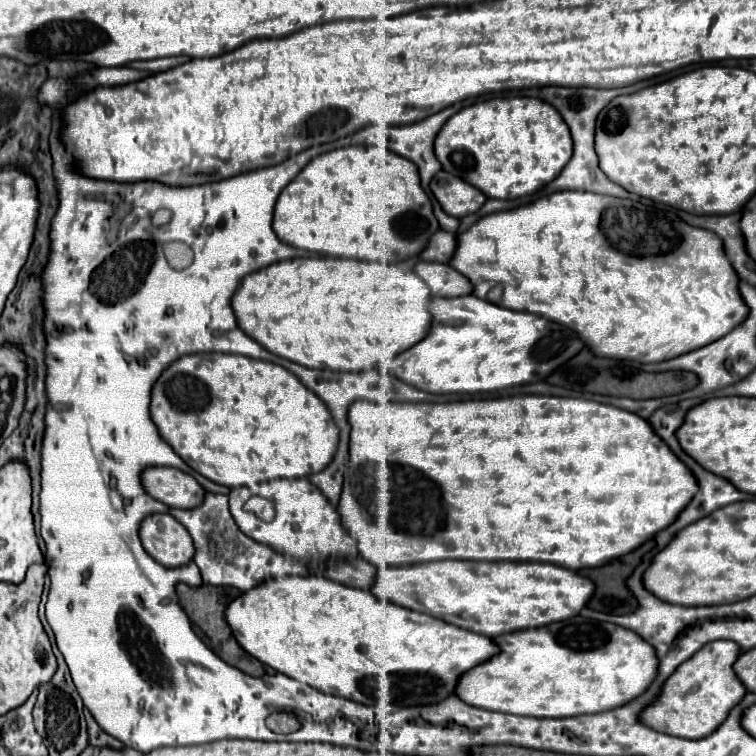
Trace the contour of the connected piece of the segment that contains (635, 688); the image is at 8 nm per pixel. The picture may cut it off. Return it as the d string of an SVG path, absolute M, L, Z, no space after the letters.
M581 616L549 624L545 628L527 628L521 632L507 632L493 638L499 652L485 664L471 668L457 684L457 696L485 710L533 716L533 718L567 718L577 714L605 712L623 706L647 690L657 674L657 656L653 646L635 632L611 622L587 620Z

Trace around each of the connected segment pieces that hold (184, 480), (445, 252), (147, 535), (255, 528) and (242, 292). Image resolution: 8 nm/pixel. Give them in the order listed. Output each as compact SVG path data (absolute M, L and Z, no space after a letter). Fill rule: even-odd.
M167 466L145 468L141 474L141 484L151 498L167 504L169 508L195 508L205 496L205 490L193 476Z
M439 228L433 234L433 240L429 240L429 248L425 248L425 252L421 252L419 258L447 264L453 256L455 248L457 248L457 236L453 232L445 232Z
M151 514L139 526L139 538L145 552L163 566L183 566L191 562L195 548L183 524L171 514Z
M277 478L277 480L269 480L269 482L259 482L255 492L247 486L233 488L229 492L229 508L231 508L231 516L235 518L237 526L247 536L275 548L277 552L281 552L285 556L291 556L291 558L303 562L311 574L321 566L321 562L325 558L357 556L357 550L353 548L353 540L341 526L335 506L331 506L329 500L325 500L325 496L321 496L321 492L313 484L309 484L307 478ZM255 494L275 502L277 516L273 522L265 522L265 520L257 518L255 512L243 510L243 504Z
M307 256L307 258L291 258L291 260L281 260L271 266L265 266L261 270L255 270L247 274L237 292L231 298L231 308L235 312L239 328L251 336L255 342L259 342L263 348L267 348L271 354L277 354L281 358L287 358L291 362L297 362L301 366L309 368L319 368L319 370L337 370L337 372L363 372L369 368L375 368L375 364L383 358L395 357L405 348L417 344L425 334L431 324L431 312L429 312L429 288L427 284L413 272L413 270L401 270L399 266L389 266L381 262L363 262L363 260L347 260L347 258L327 258L327 256Z

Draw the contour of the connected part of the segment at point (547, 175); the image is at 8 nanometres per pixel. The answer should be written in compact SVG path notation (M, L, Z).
M527 96L491 98L461 108L435 140L435 156L443 170L473 184L487 198L519 198L541 190L571 160L573 144L561 114L547 102Z

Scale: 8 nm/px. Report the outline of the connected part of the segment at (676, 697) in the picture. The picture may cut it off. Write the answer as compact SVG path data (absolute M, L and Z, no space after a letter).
M715 640L705 644L665 680L657 700L641 710L641 724L679 738L697 740L709 736L747 692L733 672L733 662L737 656L739 646L731 640Z

